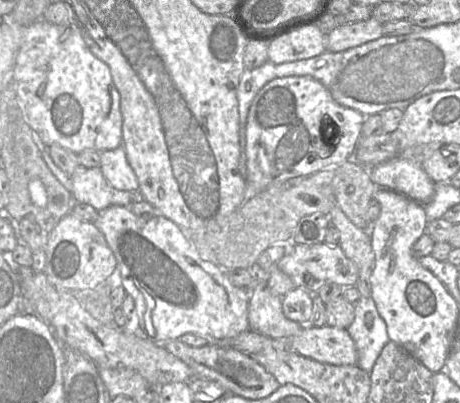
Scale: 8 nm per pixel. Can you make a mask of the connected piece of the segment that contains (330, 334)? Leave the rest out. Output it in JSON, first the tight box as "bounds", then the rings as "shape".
{"bounds":[289,325,357,365],"shape":[[[306,325],[289,341],[290,349],[321,363],[357,365],[355,343],[344,328]]]}

